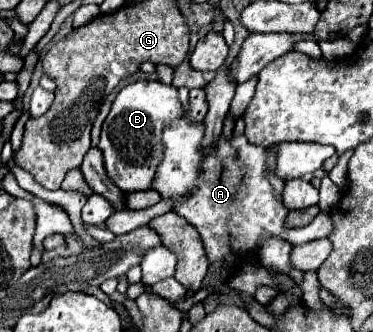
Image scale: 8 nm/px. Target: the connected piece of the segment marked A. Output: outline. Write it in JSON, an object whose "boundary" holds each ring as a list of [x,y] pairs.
{"boundary":[[[186,86],[180,88],[180,102],[184,106],[184,116],[178,122],[166,126],[166,130],[162,134],[164,158],[158,164],[152,188],[158,190],[162,194],[162,198],[188,194],[188,200],[182,202],[182,204],[176,204],[174,212],[178,212],[180,216],[184,216],[190,224],[194,224],[198,228],[210,264],[216,262],[216,260],[222,260],[230,268],[234,268],[242,260],[246,260],[246,258],[240,258],[240,256],[258,250],[260,248],[260,240],[264,240],[268,236],[278,236],[282,240],[288,240],[292,246],[296,246],[296,244],[304,244],[304,242],[310,242],[310,240],[326,238],[330,234],[332,220],[330,220],[330,216],[326,212],[320,212],[314,218],[314,222],[310,222],[304,228],[292,228],[292,230],[284,228],[284,218],[286,218],[288,210],[284,208],[284,204],[280,200],[276,200],[274,188],[270,186],[270,182],[264,176],[264,172],[266,172],[266,166],[264,166],[264,160],[266,160],[264,148],[250,144],[246,140],[246,136],[234,136],[232,140],[220,138],[216,142],[214,150],[208,156],[204,156],[200,152],[200,140],[202,140],[202,132],[204,132],[204,122],[200,122],[200,124],[190,124],[188,122],[188,114],[186,114],[186,110],[188,110],[188,88]]]}

